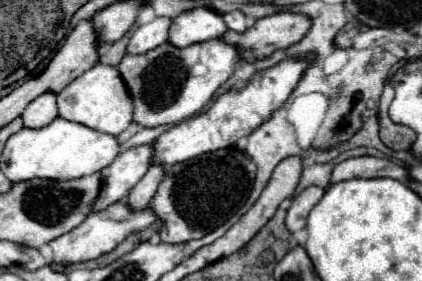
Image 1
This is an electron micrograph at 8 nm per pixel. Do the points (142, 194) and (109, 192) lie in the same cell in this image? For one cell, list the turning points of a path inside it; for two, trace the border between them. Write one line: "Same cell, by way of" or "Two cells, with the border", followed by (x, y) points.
Two cells, with the border (125, 200), (130, 191), (136, 186), (136, 183), (142, 179), (152, 165)

